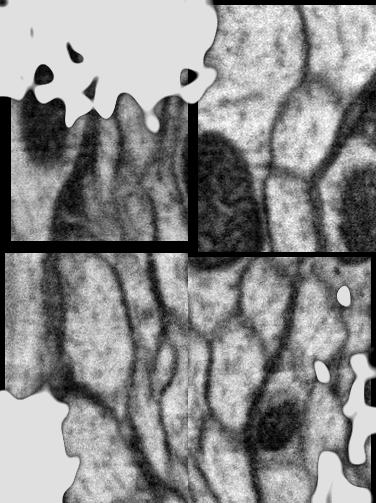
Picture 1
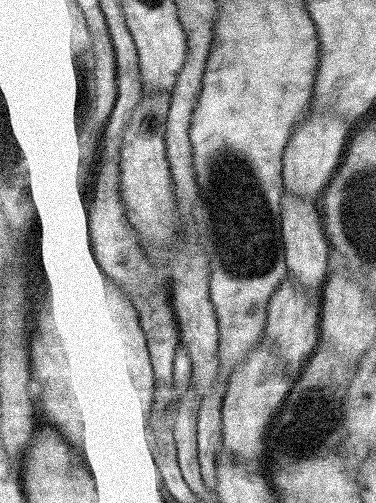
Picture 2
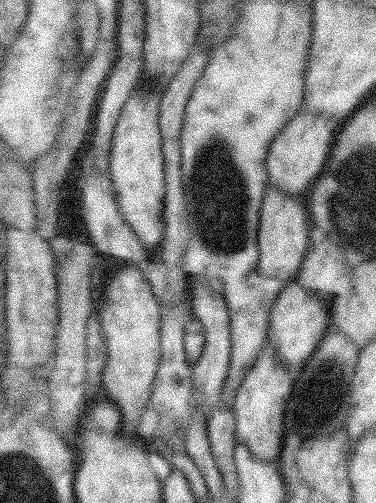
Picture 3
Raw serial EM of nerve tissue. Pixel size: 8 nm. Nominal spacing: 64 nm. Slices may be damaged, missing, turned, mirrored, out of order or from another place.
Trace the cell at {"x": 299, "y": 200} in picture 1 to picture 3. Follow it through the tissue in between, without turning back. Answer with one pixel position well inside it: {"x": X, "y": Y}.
{"x": 284, "y": 233}

